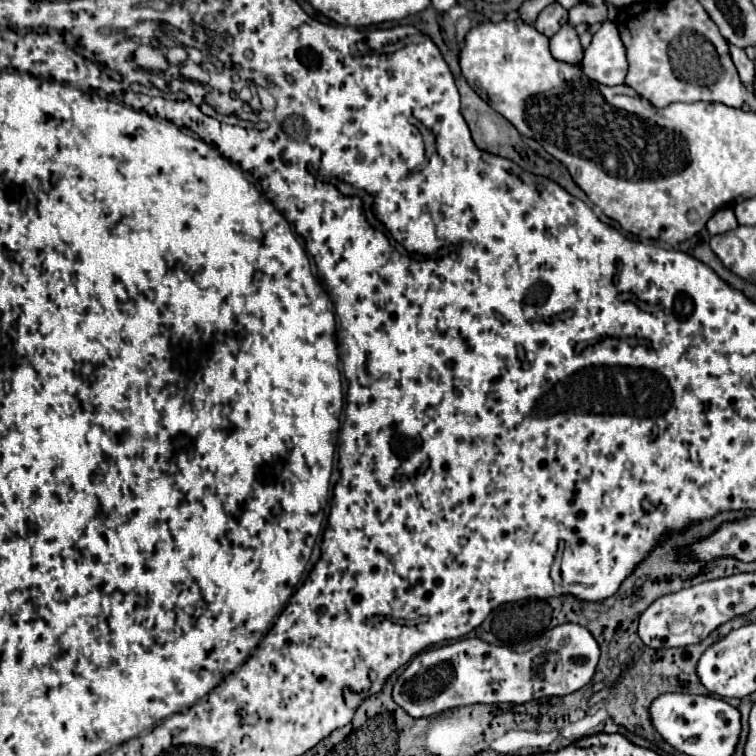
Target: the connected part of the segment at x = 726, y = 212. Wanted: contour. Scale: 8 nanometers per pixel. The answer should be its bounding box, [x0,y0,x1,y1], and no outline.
[706,207,738,235]

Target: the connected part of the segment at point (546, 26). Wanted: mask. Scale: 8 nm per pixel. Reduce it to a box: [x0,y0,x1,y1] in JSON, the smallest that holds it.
[534,3,568,37]

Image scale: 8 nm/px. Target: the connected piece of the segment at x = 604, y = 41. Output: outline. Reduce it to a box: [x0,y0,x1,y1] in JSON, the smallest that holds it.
[580,23,628,85]

